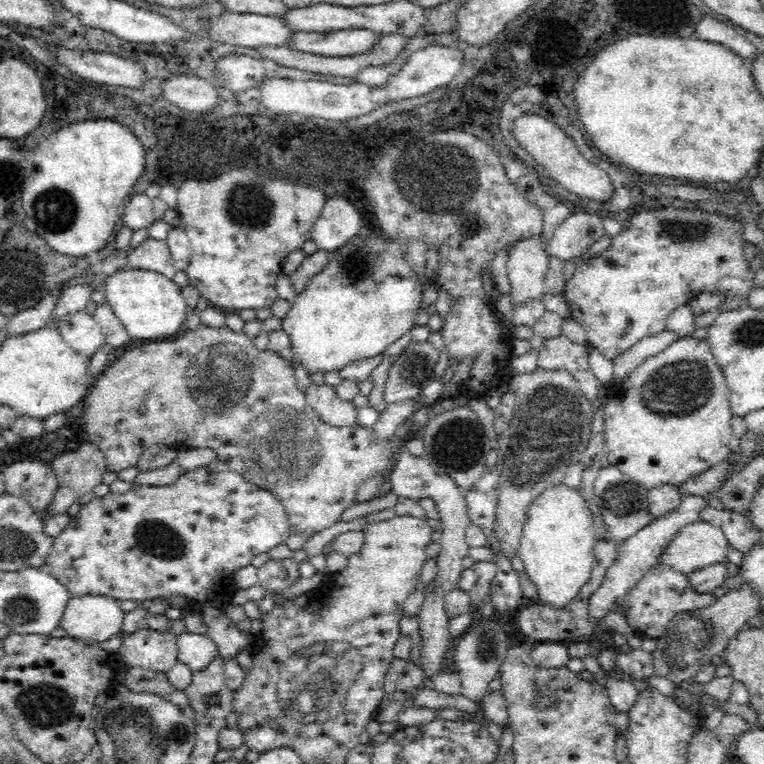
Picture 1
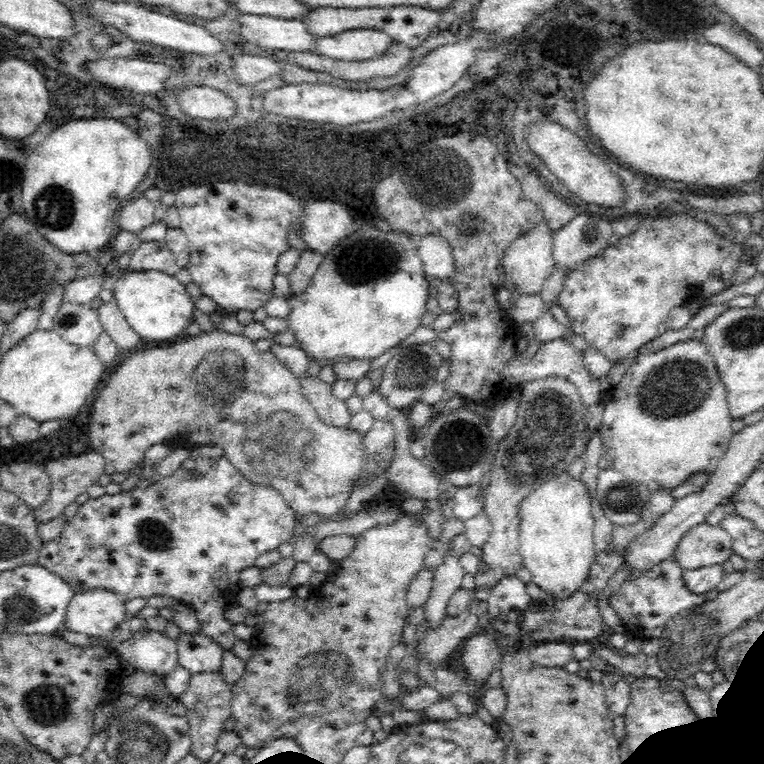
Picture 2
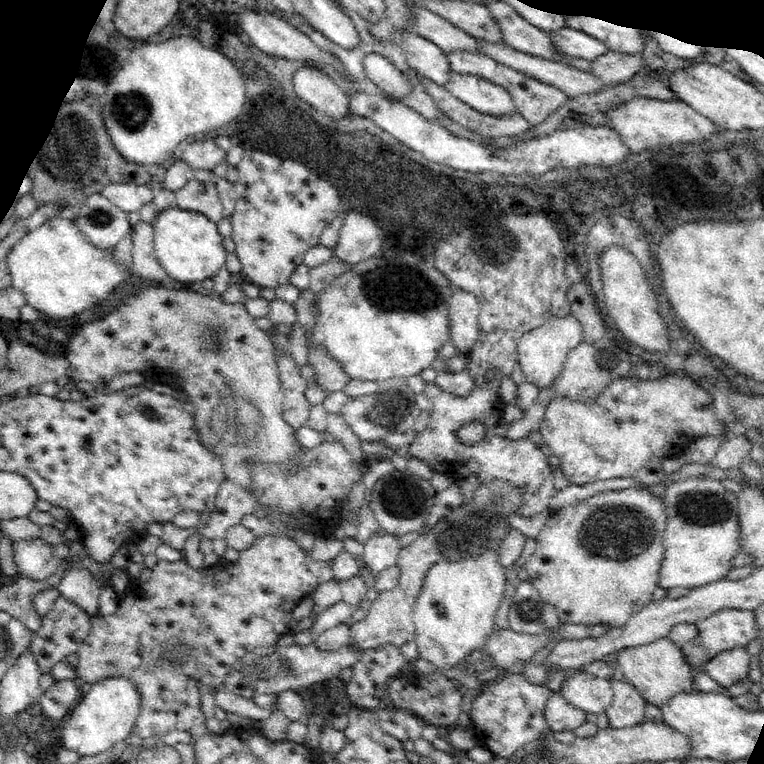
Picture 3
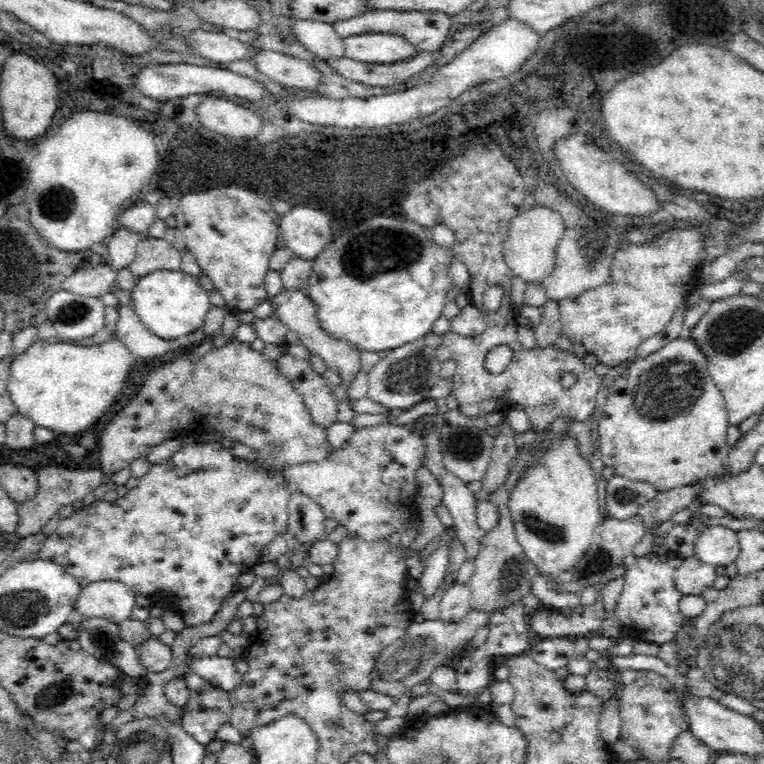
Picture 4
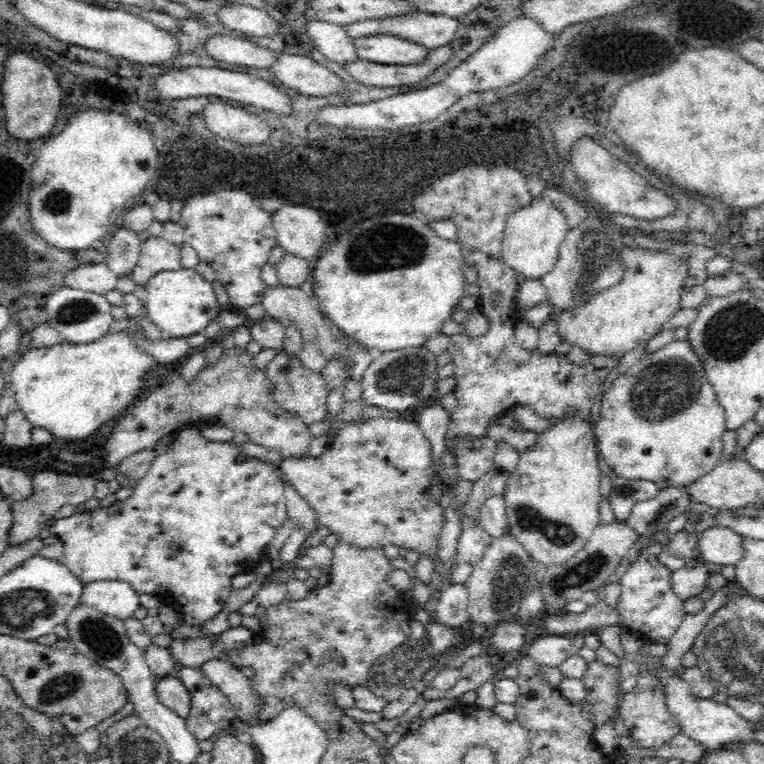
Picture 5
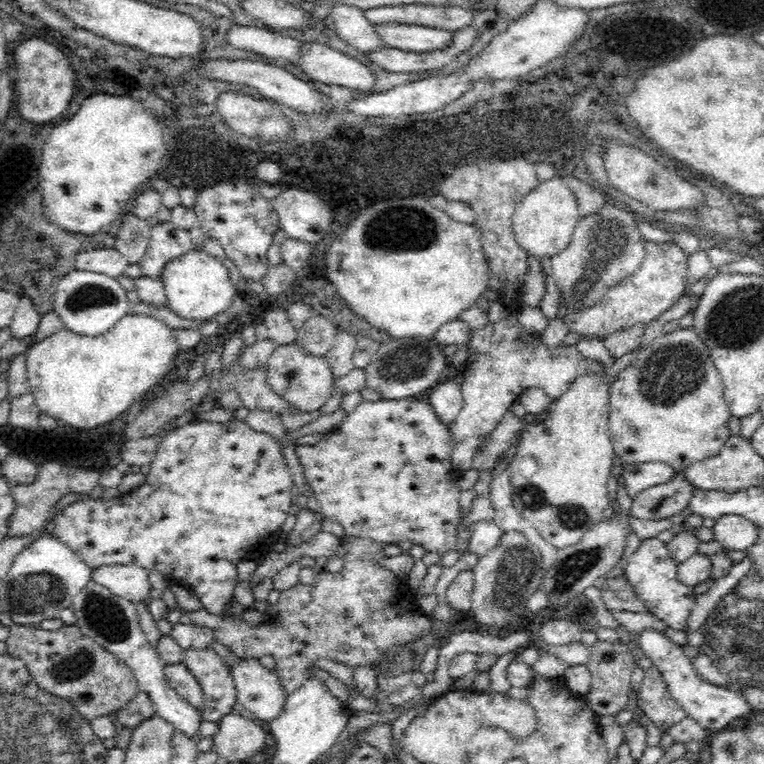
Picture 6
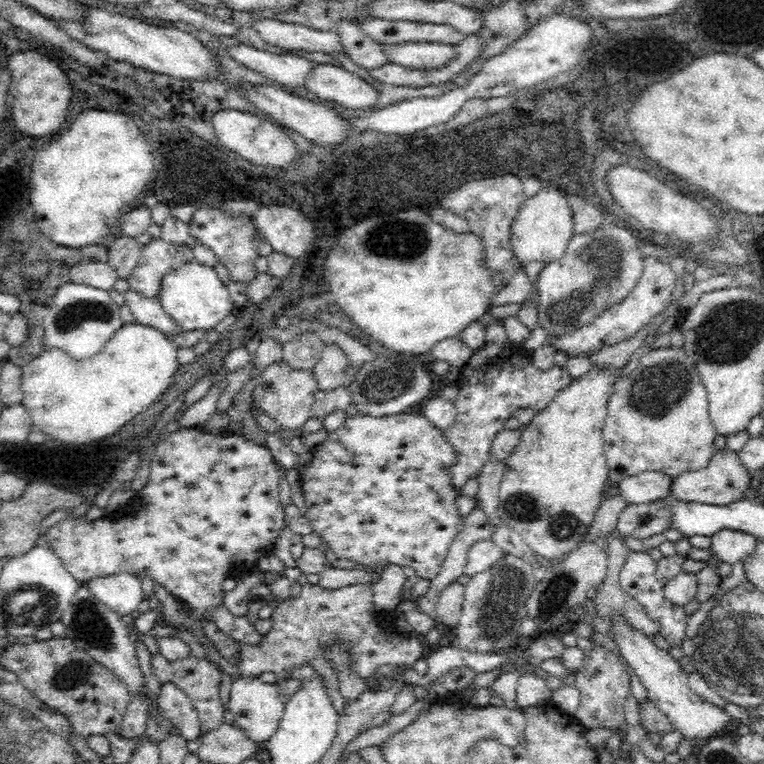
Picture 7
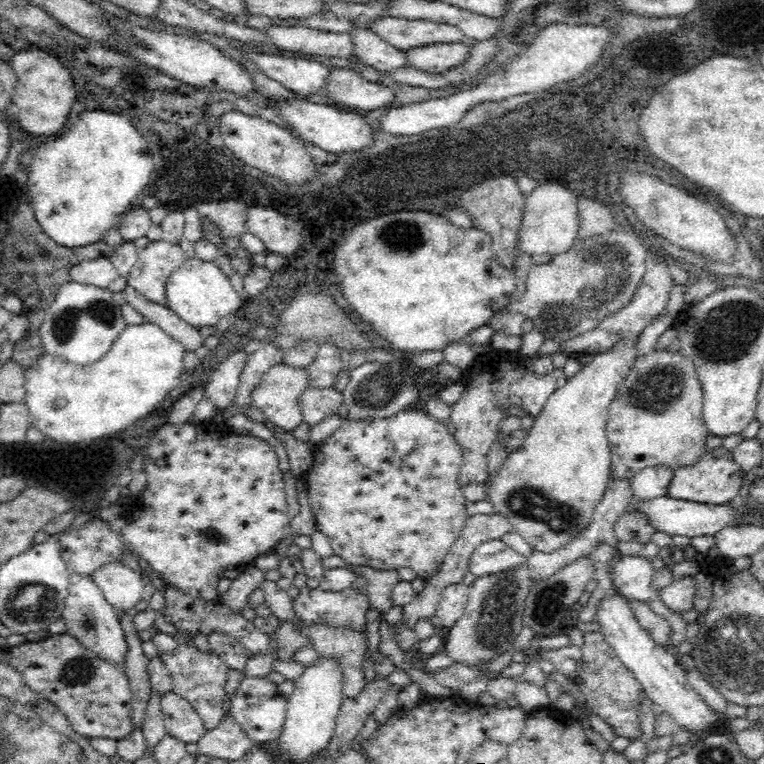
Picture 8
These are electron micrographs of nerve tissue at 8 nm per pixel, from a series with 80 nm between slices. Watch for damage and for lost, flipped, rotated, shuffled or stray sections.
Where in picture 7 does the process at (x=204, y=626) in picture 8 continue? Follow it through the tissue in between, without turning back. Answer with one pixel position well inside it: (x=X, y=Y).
(x=244, y=632)

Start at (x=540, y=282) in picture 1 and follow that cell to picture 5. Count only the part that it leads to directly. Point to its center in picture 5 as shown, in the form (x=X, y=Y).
(x=530, y=245)

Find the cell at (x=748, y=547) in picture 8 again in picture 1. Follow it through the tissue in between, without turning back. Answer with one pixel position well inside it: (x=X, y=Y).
(x=699, y=545)

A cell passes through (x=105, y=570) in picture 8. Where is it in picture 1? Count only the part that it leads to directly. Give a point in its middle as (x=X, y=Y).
(x=91, y=619)

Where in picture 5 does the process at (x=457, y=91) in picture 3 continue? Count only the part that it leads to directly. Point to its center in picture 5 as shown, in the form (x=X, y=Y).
(x=387, y=50)

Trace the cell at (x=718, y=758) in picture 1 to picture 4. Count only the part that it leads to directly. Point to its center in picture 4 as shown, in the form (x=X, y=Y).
(x=693, y=753)

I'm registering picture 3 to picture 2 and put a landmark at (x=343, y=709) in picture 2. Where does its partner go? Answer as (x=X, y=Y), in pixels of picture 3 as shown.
(x=186, y=688)

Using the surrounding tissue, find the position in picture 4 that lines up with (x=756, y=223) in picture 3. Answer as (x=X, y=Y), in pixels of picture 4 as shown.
(x=670, y=50)

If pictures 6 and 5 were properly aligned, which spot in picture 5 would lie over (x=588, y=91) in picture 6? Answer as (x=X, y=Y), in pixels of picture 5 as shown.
(x=579, y=106)

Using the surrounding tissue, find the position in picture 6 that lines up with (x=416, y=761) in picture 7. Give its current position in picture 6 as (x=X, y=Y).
(x=425, y=746)

